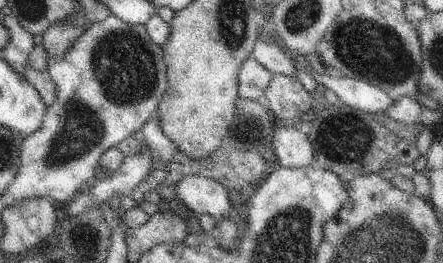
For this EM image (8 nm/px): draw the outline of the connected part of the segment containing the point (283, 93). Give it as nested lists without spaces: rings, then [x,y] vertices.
[[[273,74],[265,90],[265,98],[273,113],[287,124],[298,120],[312,108],[312,96],[296,77]]]

